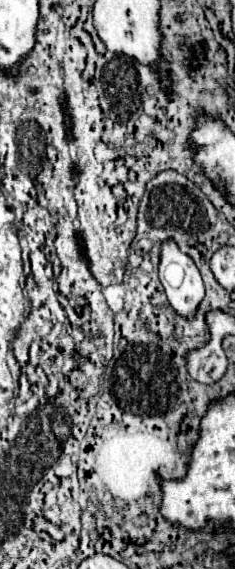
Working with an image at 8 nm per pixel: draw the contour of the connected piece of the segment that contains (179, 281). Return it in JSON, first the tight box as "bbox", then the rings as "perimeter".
{"bbox":[160,240,204,320],"perimeter":[[[168,240],[160,252],[160,282],[170,306],[184,320],[192,320],[204,298],[204,284],[196,264]]]}

